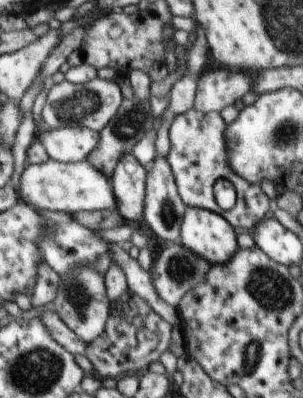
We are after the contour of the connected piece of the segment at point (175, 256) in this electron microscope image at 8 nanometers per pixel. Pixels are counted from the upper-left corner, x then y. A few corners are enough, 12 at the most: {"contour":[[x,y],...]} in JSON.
{"contour":[[181,242],[163,247],[150,272],[177,308],[212,269]]}

